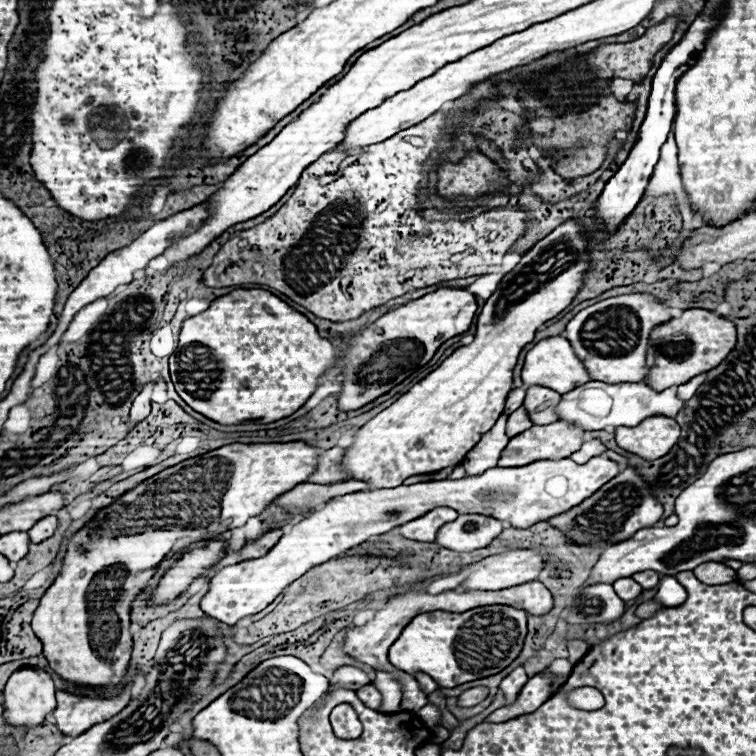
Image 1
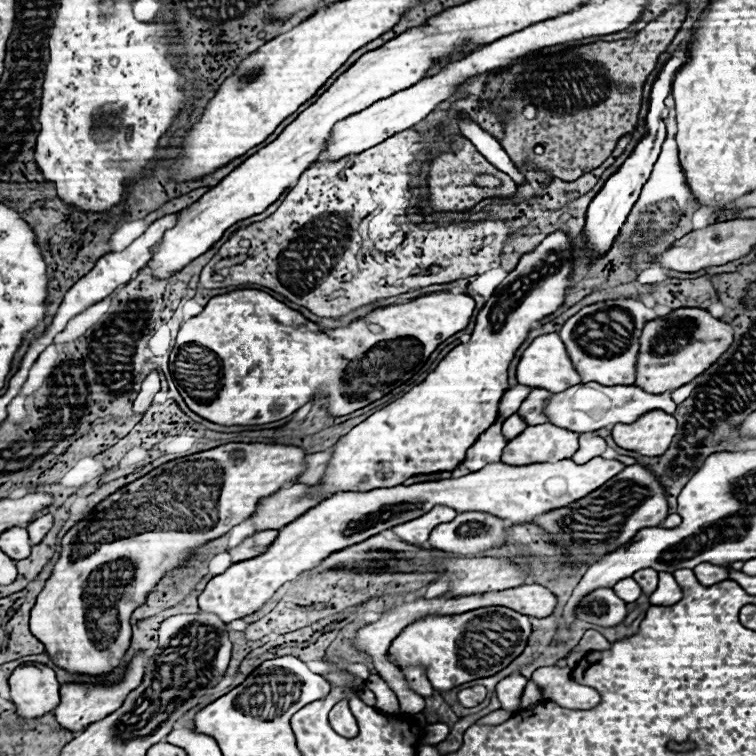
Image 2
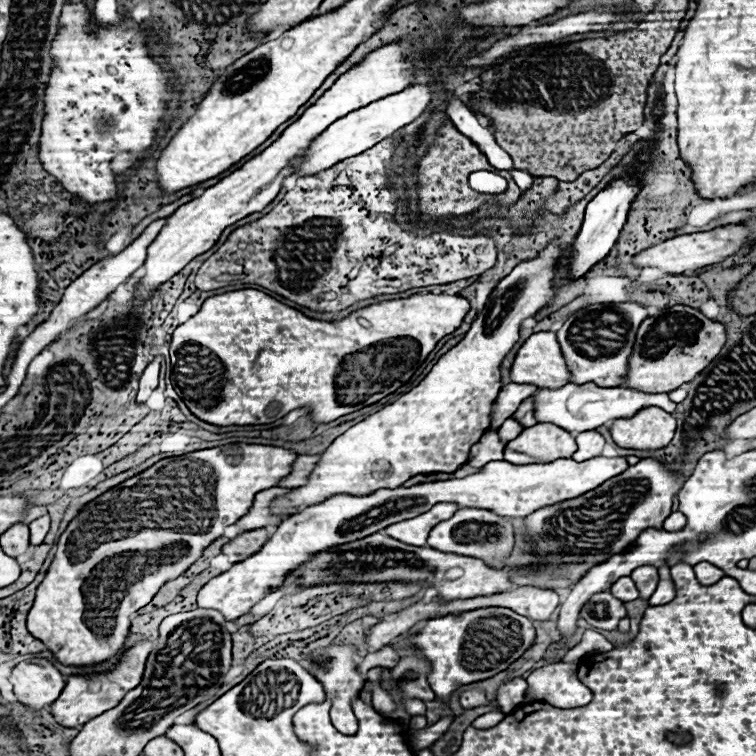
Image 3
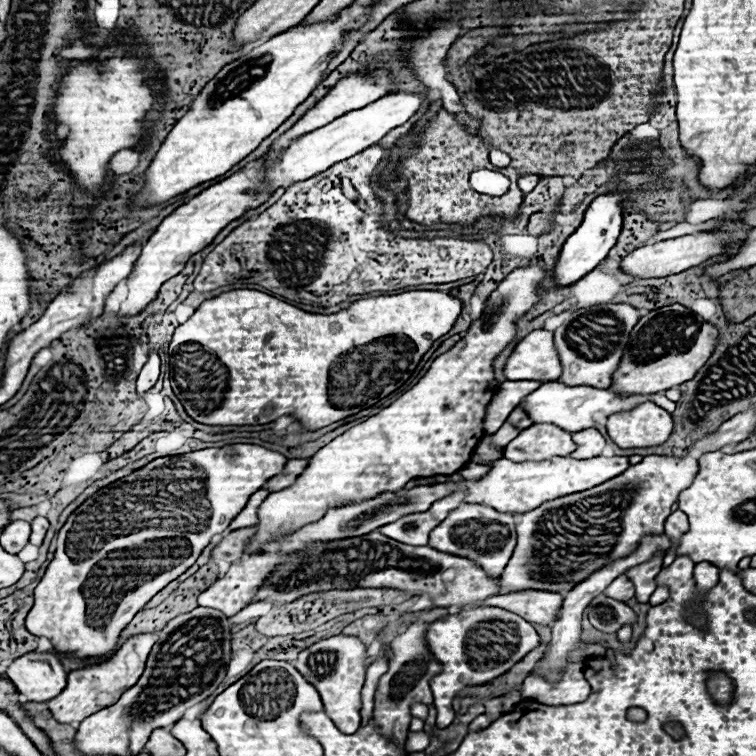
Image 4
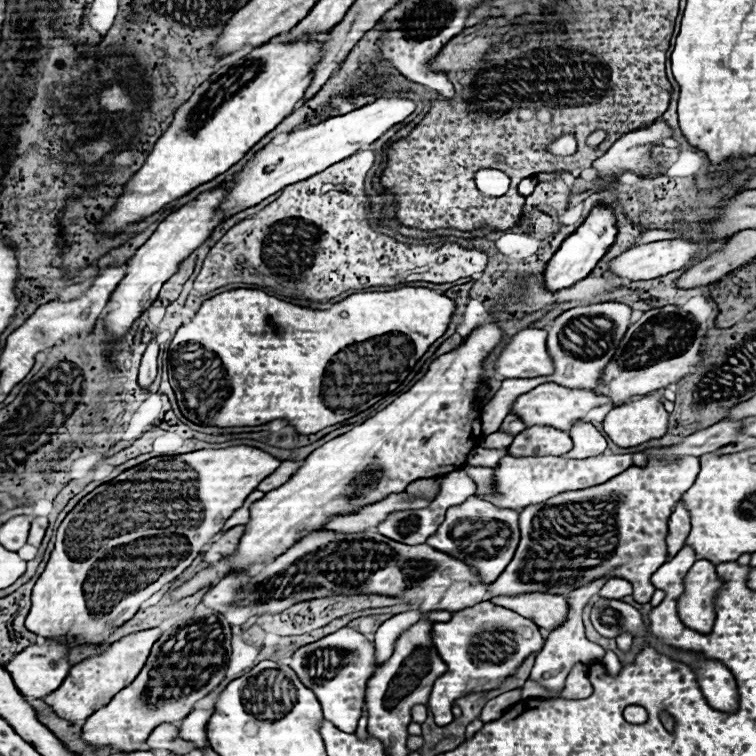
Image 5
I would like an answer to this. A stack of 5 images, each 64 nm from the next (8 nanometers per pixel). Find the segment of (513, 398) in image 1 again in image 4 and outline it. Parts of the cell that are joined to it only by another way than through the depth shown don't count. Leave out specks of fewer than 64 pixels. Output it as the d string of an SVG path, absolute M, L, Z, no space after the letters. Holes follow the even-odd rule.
M506 380L506 382L502 382L498 392L494 394L492 402L488 404L486 420L484 420L484 430L488 434L494 434L506 422L510 412L522 402L522 398L526 398L526 394L530 394L538 386L540 384L536 384L532 380L520 380L520 382Z

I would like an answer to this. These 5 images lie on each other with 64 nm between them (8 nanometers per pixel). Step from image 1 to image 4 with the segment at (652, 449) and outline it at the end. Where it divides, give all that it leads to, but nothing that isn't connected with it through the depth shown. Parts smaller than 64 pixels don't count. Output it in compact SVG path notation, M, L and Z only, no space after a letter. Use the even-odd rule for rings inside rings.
M644 402L630 412L612 414L606 428L620 448L648 448L664 444L674 430L674 422L660 406Z

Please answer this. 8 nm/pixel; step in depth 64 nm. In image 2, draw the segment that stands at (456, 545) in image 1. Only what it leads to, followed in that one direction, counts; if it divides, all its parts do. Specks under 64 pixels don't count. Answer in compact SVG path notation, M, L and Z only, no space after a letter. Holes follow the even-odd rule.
M460 512L452 522L440 524L432 530L430 546L454 554L478 554L504 544L504 520L484 512Z

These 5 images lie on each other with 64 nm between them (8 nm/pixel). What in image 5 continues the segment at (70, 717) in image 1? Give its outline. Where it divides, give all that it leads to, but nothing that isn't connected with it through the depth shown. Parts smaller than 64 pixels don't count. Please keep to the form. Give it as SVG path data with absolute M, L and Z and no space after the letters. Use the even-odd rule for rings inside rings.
M160 628L128 634L122 640L110 644L108 650L102 652L100 656L92 656L92 658L82 660L80 664L76 664L76 666L70 668L70 672L68 672L64 684L60 686L60 690L52 692L48 698L44 698L44 702L62 720L84 722L92 712L96 712L102 706L106 706L116 696L118 690L122 690L124 686L128 686L130 682L134 682L134 678L144 668L144 662L146 662L148 654L150 654L152 644L156 642L156 638L160 638L160 634L162 634Z

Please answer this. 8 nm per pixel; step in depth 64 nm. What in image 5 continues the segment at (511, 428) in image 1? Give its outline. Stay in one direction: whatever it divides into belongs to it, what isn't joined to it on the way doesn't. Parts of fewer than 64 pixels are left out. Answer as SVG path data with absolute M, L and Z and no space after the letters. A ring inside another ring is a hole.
M498 430L496 434L488 434L484 436L484 440L480 442L482 448L506 448L512 442L512 434L506 434L502 430Z

